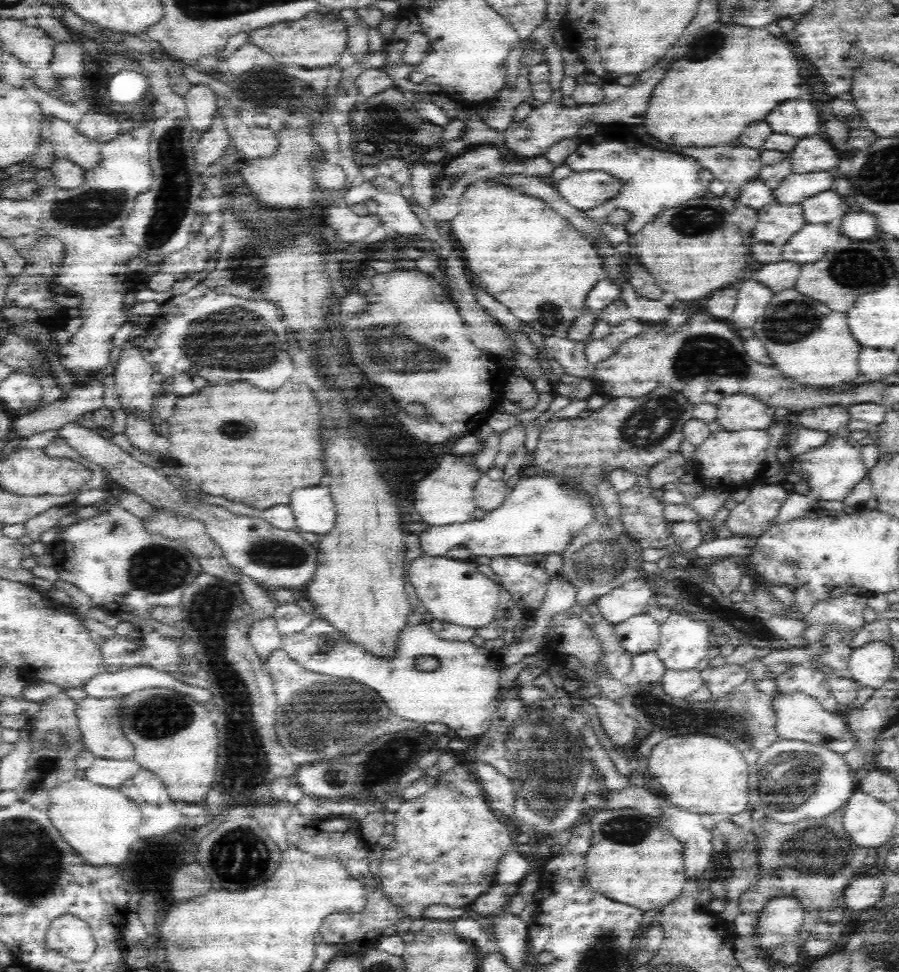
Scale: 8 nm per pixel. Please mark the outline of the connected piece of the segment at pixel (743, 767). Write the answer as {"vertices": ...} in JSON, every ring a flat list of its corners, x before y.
{"vertices":[[685,734,673,737,664,737,661,742,653,746,647,757,646,774,654,777,660,787,662,795,677,807,698,812,698,814,740,814,750,809,748,806,748,764,744,762,742,754,724,738,706,736,706,734]]}

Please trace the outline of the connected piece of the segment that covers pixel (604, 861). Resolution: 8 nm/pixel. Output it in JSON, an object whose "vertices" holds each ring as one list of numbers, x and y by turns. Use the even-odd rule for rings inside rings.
{"vertices":[[632,808,604,809,592,816,590,824,592,846,585,856,585,874,593,890,644,912,650,908,660,912,680,896,686,882,682,844,658,817]]}

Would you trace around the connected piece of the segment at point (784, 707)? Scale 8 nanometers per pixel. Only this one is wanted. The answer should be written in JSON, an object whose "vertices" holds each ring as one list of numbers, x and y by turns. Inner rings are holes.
{"vertices":[[780,691,772,697,772,707,776,711,776,731,782,738,810,742,842,755,854,748,855,738,847,725,844,711,832,714,826,712,811,696,803,693,782,694]]}

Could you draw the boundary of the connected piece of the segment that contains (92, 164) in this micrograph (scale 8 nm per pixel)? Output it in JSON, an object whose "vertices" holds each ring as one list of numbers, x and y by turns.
{"vertices":[[53,118,49,124,50,144,52,144,52,162,66,160,73,162,84,172,96,168,102,160,102,143,92,141,78,132,77,125,63,119]]}

